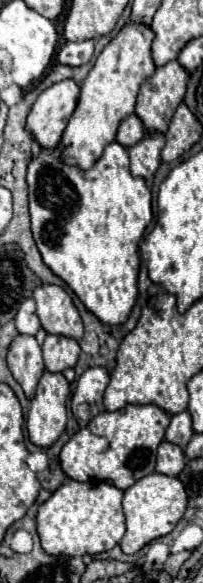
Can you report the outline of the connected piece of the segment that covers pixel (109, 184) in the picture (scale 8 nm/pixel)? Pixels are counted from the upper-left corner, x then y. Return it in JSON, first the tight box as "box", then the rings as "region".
{"box":[27,142,151,324],"region":[[[111,142],[103,156],[89,170],[71,166],[63,160],[63,148],[41,148],[37,156],[29,160],[27,170],[29,184],[29,212],[31,228],[37,248],[45,264],[63,278],[79,300],[105,324],[121,324],[127,320],[137,300],[137,274],[139,274],[139,240],[145,228],[151,224],[151,190],[145,180],[131,176],[127,148],[119,142]]]}

